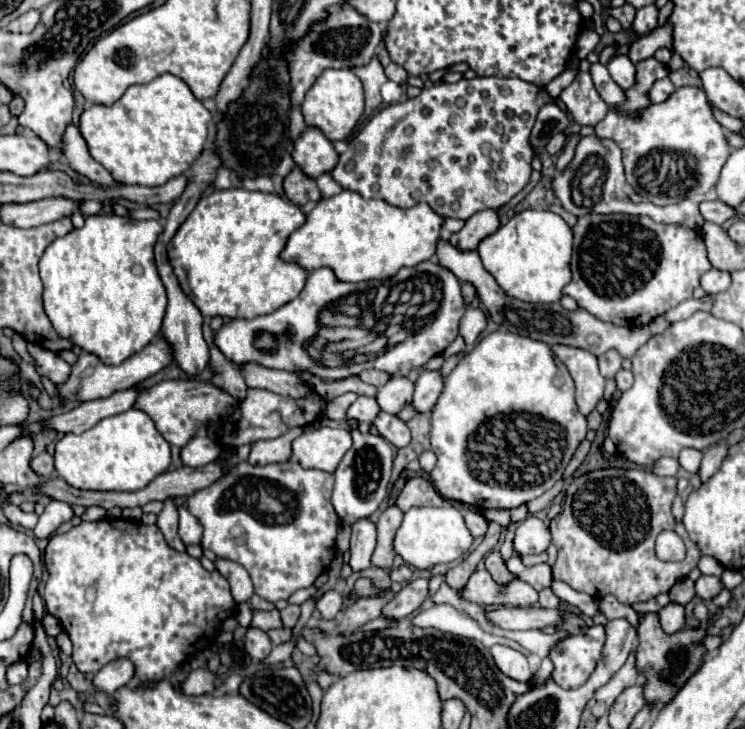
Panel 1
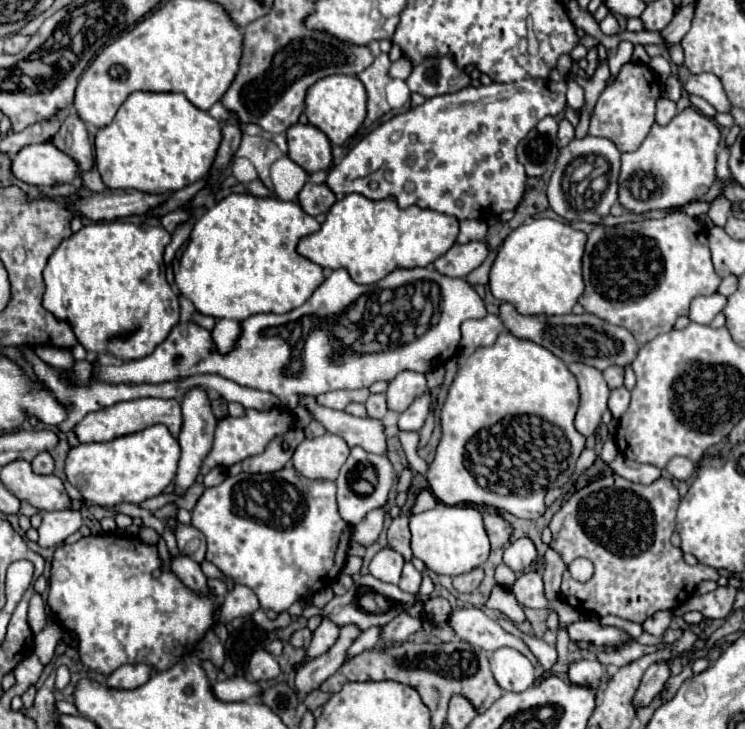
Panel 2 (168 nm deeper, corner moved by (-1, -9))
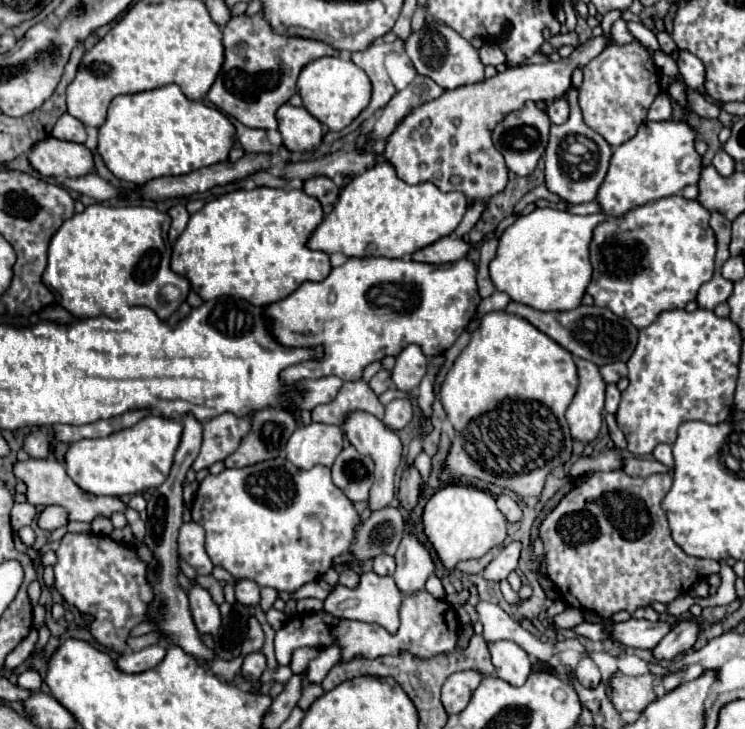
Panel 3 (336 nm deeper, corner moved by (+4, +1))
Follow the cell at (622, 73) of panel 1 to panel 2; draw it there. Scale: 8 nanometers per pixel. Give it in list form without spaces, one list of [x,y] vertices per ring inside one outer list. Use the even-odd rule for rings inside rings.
[[[623,41],[623,43],[619,45],[619,49],[609,57],[609,71],[611,71],[611,77],[607,79],[607,85],[613,85],[613,83],[615,83],[615,79],[617,79],[619,71],[621,71],[621,67],[631,61],[631,53],[633,53],[633,43]]]

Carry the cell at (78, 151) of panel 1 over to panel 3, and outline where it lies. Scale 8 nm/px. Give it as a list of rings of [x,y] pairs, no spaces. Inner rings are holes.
[[[64,113],[60,117],[60,121],[56,121],[54,129],[52,129],[52,135],[56,139],[64,139],[64,141],[74,141],[74,143],[84,143],[86,141],[86,129],[84,125],[74,119],[72,115]]]

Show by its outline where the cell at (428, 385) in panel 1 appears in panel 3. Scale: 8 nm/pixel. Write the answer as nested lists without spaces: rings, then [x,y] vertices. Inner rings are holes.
[[[394,399],[392,403],[386,405],[384,425],[390,427],[392,431],[404,429],[410,419],[412,419],[412,403],[408,399]]]

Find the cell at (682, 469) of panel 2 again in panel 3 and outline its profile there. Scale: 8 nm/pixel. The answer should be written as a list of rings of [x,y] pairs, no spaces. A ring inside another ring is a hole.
[[[658,445],[654,451],[652,451],[652,455],[654,455],[654,459],[656,461],[660,461],[660,463],[664,463],[666,467],[672,467],[672,447],[670,445]]]

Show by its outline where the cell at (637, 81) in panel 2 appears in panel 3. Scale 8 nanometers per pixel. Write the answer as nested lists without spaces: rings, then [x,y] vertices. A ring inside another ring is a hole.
[[[638,41],[626,45],[610,45],[584,67],[584,83],[580,87],[580,109],[584,123],[600,133],[610,147],[618,147],[632,139],[638,127],[646,121],[646,113],[660,93],[658,67],[650,51]]]

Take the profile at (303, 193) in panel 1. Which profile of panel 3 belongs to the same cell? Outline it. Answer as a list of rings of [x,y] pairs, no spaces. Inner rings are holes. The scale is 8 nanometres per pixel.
[[[312,177],[312,179],[304,181],[304,191],[310,197],[316,197],[324,207],[334,205],[340,195],[340,189],[334,185],[334,181],[330,177]]]

